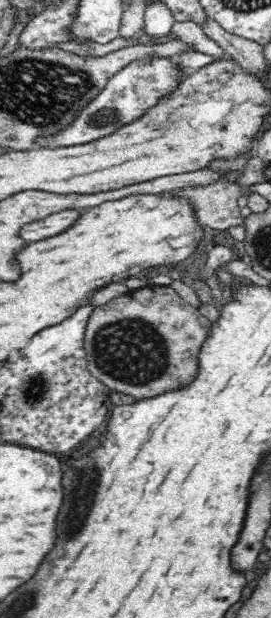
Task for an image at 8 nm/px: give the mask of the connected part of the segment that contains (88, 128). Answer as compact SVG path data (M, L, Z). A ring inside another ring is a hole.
M156 56L146 61L134 61L116 72L105 85L105 88L78 113L70 126L62 133L40 136L35 139L34 147L70 147L93 142L110 135L119 127L141 118L145 111L151 110L160 98L165 98L183 79L174 58Z

